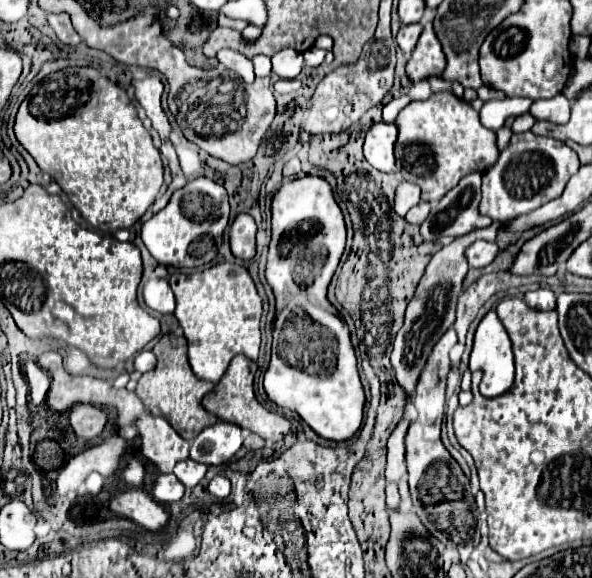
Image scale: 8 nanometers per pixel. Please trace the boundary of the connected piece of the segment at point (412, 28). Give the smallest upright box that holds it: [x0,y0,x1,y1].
[397,24,421,58]

